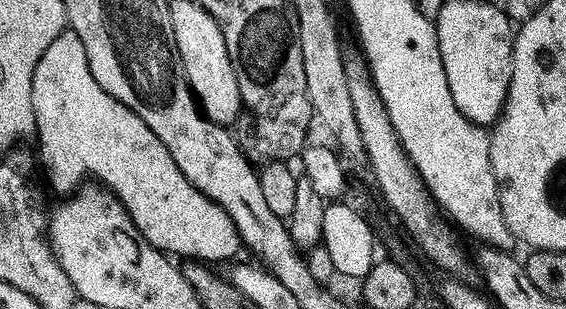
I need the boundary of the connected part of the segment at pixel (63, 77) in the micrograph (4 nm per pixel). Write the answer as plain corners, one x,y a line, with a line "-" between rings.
75,32
60,33
56,42
44,50
44,58
36,62
32,110
38,127
37,155
41,167
46,167
47,185
70,194
87,178
93,178
117,196
142,239
159,252
175,252
178,258
203,262
235,259
240,241
232,218
180,174
168,146
144,126
144,118
112,98
92,78
84,42

